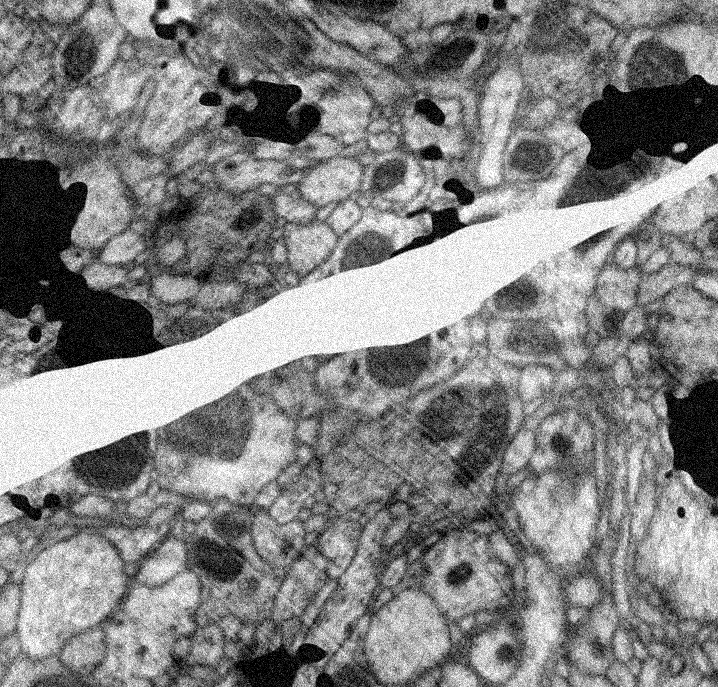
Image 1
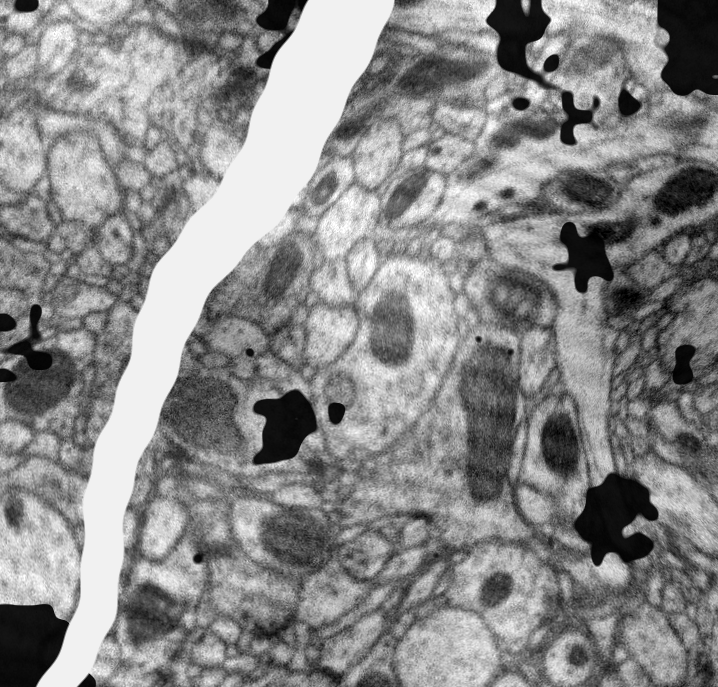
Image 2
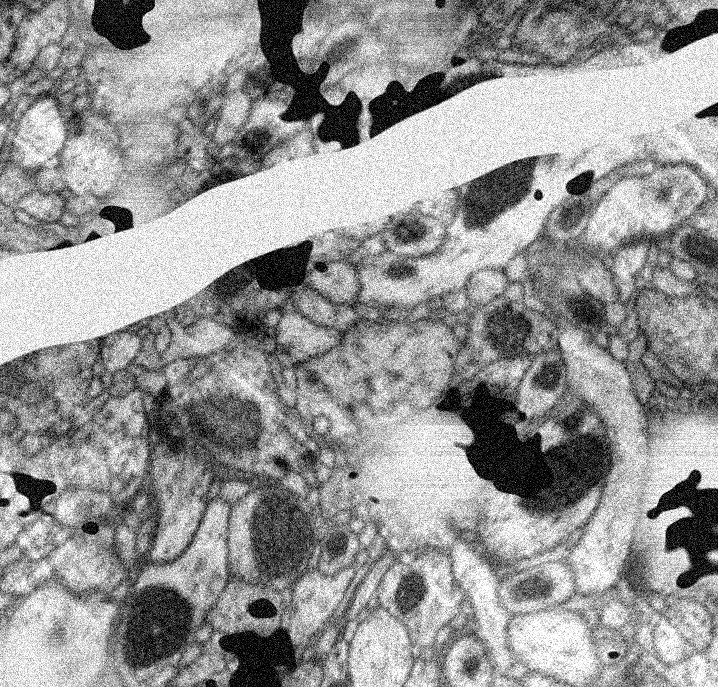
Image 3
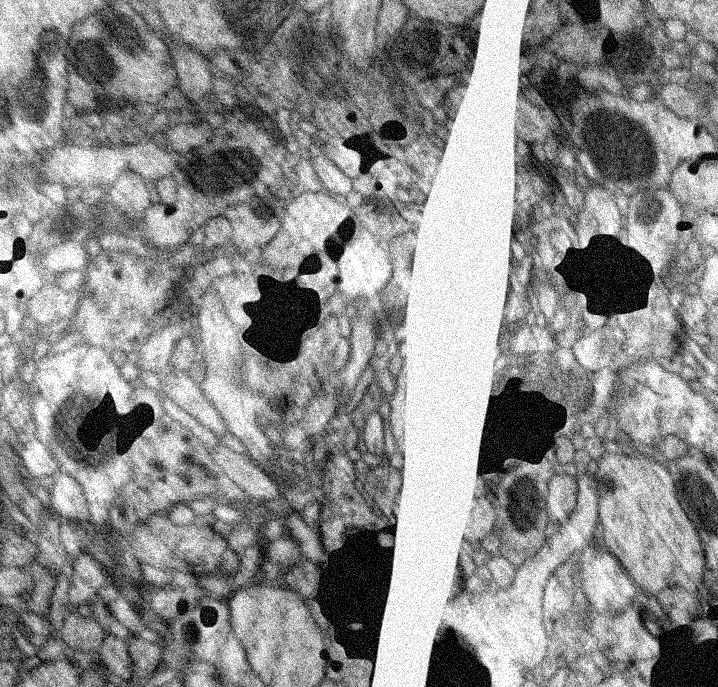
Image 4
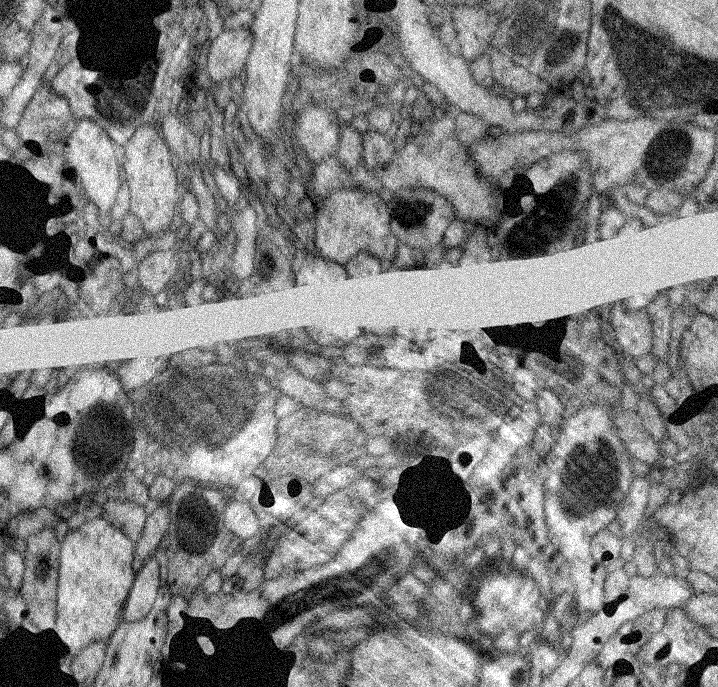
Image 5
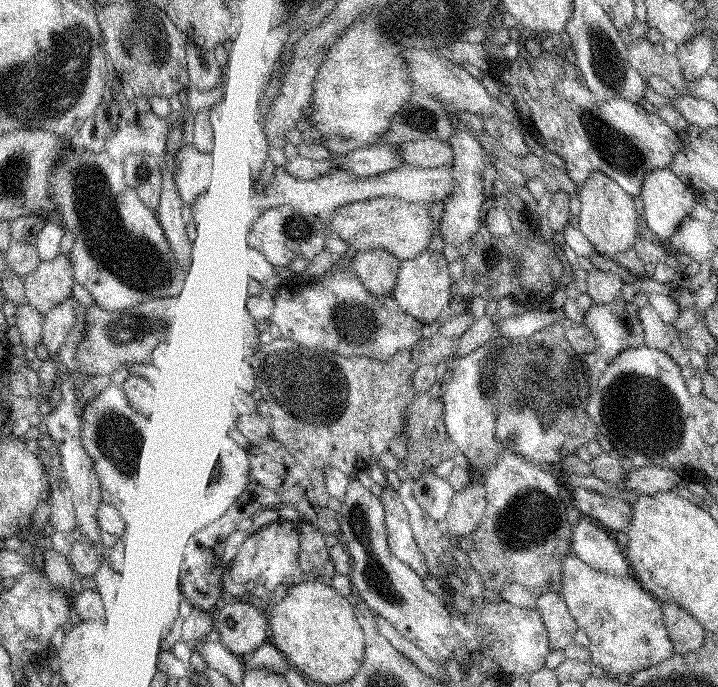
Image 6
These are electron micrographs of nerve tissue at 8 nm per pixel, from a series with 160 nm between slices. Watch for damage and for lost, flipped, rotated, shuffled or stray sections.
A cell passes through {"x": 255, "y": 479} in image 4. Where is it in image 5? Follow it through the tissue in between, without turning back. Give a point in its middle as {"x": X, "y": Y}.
{"x": 504, "y": 442}

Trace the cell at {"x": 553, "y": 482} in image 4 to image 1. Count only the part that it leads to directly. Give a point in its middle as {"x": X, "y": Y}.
{"x": 134, "y": 543}

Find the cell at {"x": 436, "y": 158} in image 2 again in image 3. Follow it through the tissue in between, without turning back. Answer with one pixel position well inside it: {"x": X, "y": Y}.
{"x": 436, "y": 201}

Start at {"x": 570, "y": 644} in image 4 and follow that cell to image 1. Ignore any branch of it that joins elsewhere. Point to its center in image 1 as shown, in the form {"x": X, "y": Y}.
{"x": 207, "y": 644}

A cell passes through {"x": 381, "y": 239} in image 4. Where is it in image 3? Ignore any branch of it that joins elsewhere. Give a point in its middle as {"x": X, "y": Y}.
{"x": 298, "y": 338}

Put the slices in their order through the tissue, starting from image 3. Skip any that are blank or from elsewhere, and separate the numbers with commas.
3, 2, 1, 6, 5, 4

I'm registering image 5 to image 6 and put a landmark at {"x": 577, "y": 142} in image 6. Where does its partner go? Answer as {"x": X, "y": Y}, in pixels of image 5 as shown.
{"x": 157, "y": 86}

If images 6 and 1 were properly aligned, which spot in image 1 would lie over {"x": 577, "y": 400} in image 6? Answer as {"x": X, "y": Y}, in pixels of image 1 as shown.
{"x": 171, "y": 441}

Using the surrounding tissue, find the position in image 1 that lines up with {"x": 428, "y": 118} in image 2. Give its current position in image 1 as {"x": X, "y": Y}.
{"x": 389, "y": 108}

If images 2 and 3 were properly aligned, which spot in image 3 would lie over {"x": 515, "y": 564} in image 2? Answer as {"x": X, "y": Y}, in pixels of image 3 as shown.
{"x": 444, "y": 571}

